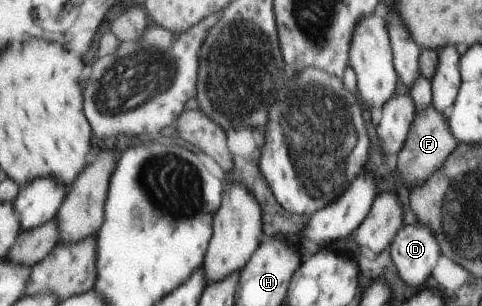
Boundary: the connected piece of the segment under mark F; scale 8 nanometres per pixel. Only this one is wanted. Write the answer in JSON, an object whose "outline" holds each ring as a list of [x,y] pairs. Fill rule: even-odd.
{"outline":[[[431,104],[425,109],[415,111],[404,148],[394,159],[394,164],[403,178],[406,187],[421,185],[428,175],[431,175],[439,166],[443,165],[447,156],[456,148],[456,138],[449,130],[446,114],[437,111]]]}

